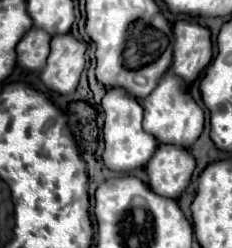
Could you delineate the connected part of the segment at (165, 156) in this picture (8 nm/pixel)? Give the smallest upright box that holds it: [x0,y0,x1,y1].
[147,144,195,198]

